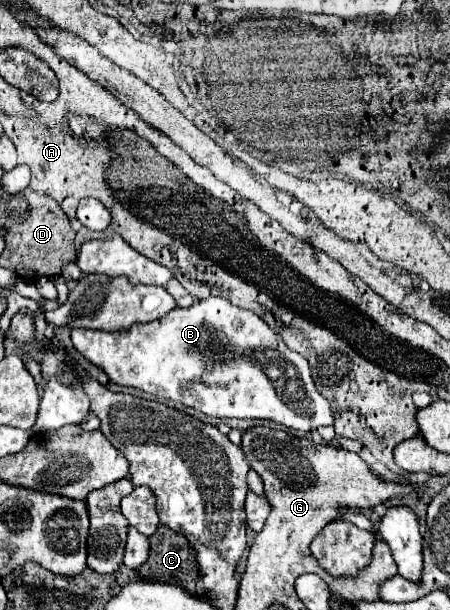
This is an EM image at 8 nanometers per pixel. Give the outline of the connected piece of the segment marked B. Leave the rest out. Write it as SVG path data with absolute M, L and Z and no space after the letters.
M225 297L201 299L189 309L171 309L157 321L133 323L129 329L121 329L115 333L73 329L71 341L73 347L89 363L103 369L113 383L179 401L209 417L269 419L303 433L335 423L329 401L321 401L321 395L315 389L307 359L299 353L293 353L283 343L283 339L273 333L267 323L261 321L255 313L231 305Z

